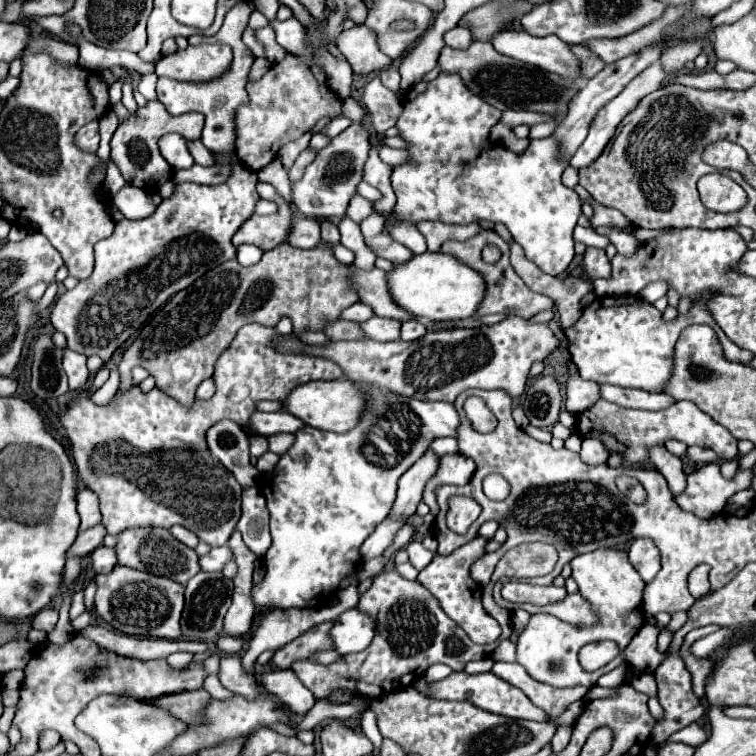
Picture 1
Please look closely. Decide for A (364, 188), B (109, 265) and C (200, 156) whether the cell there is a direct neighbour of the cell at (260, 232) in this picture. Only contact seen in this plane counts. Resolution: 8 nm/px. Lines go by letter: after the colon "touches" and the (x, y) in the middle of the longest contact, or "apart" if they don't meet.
A: apart
B: touches (238, 230)
C: apart

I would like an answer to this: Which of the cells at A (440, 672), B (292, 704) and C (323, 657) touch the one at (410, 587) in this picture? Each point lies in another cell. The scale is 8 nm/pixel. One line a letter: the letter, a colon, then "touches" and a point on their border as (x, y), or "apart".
A: touches (438, 663)
B: touches (302, 682)
C: touches (324, 664)

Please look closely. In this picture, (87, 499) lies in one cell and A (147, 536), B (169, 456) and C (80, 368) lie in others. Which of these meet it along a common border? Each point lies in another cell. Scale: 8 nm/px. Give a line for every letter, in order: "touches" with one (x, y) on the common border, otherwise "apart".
A: apart
B: touches (97, 501)
C: apart

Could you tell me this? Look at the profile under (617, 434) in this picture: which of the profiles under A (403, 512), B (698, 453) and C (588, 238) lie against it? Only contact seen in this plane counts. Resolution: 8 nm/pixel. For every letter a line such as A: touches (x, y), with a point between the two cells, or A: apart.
A: apart
B: touches (708, 448)
C: apart

